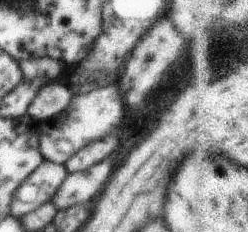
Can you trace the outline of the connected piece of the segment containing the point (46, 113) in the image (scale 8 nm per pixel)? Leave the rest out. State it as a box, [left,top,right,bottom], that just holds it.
[27,83,73,120]

